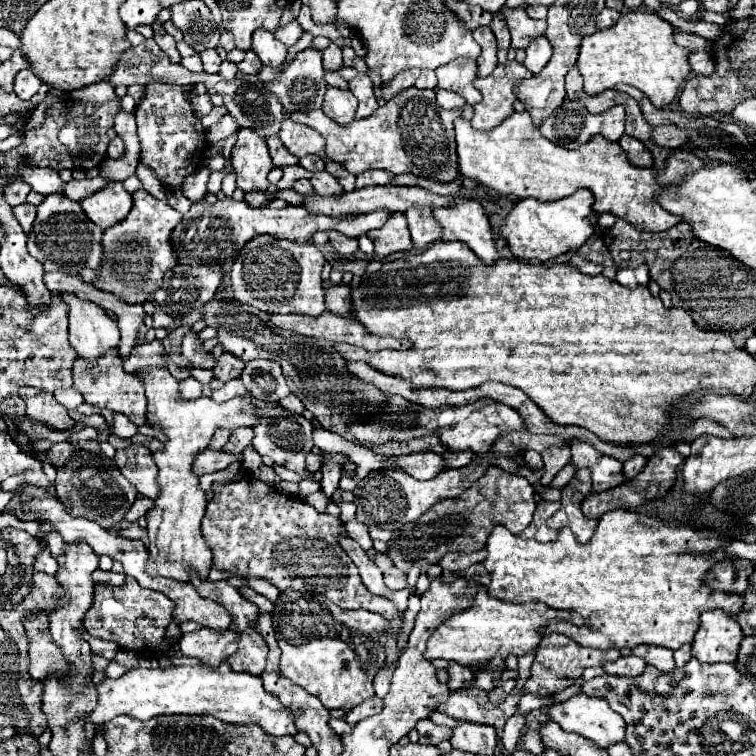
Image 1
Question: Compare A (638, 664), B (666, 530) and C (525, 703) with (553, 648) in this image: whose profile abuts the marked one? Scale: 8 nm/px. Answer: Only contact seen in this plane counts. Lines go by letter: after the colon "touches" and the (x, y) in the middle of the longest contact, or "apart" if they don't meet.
A: touches (611, 661)
B: touches (579, 643)
C: touches (537, 695)

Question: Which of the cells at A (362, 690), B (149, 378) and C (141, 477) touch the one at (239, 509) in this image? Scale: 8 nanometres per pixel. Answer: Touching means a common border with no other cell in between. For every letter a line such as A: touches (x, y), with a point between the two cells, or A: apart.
A: touches (353, 609)
B: touches (203, 535)
C: apart

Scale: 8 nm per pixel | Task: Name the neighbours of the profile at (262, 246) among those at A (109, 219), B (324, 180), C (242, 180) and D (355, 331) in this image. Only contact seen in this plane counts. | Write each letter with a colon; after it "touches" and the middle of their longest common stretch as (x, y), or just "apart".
A: apart
B: apart
C: apart
D: touches (297, 313)

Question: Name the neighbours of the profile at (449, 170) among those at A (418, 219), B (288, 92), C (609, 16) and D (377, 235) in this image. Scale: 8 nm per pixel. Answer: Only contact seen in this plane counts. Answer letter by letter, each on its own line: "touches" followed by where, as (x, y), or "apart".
A: apart
B: touches (304, 110)
C: apart
D: apart

